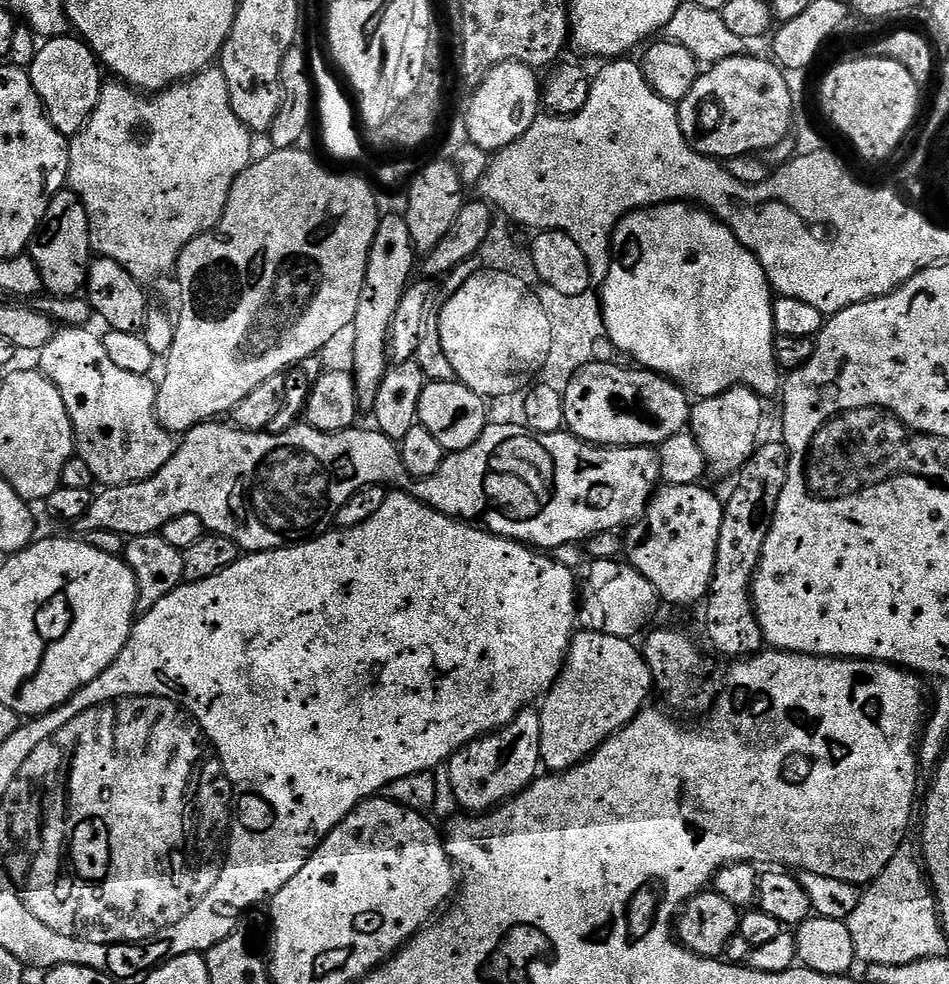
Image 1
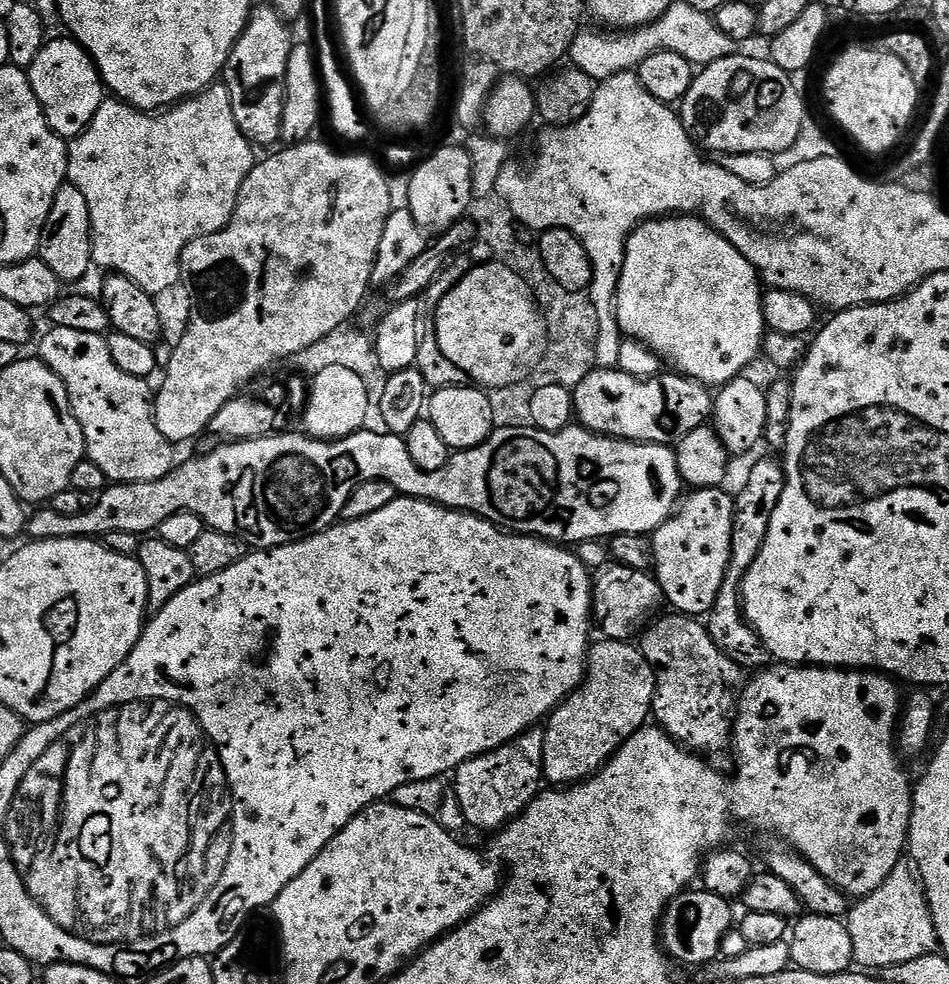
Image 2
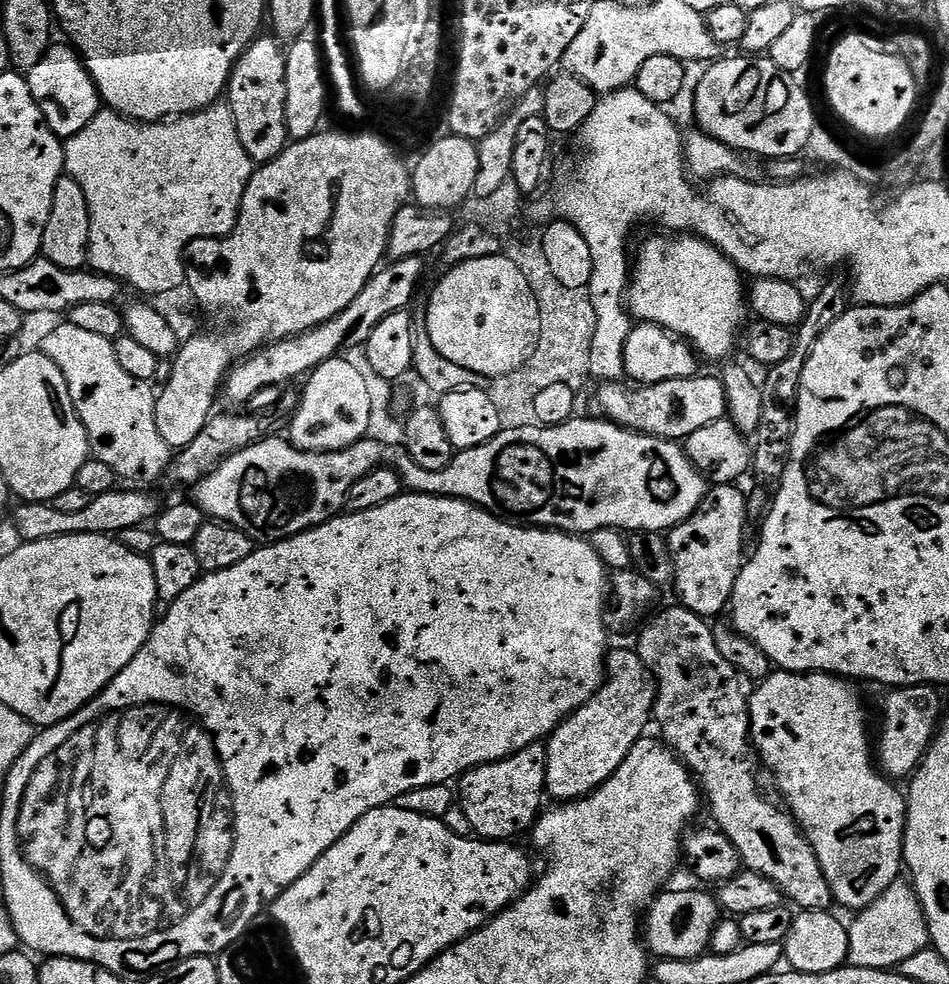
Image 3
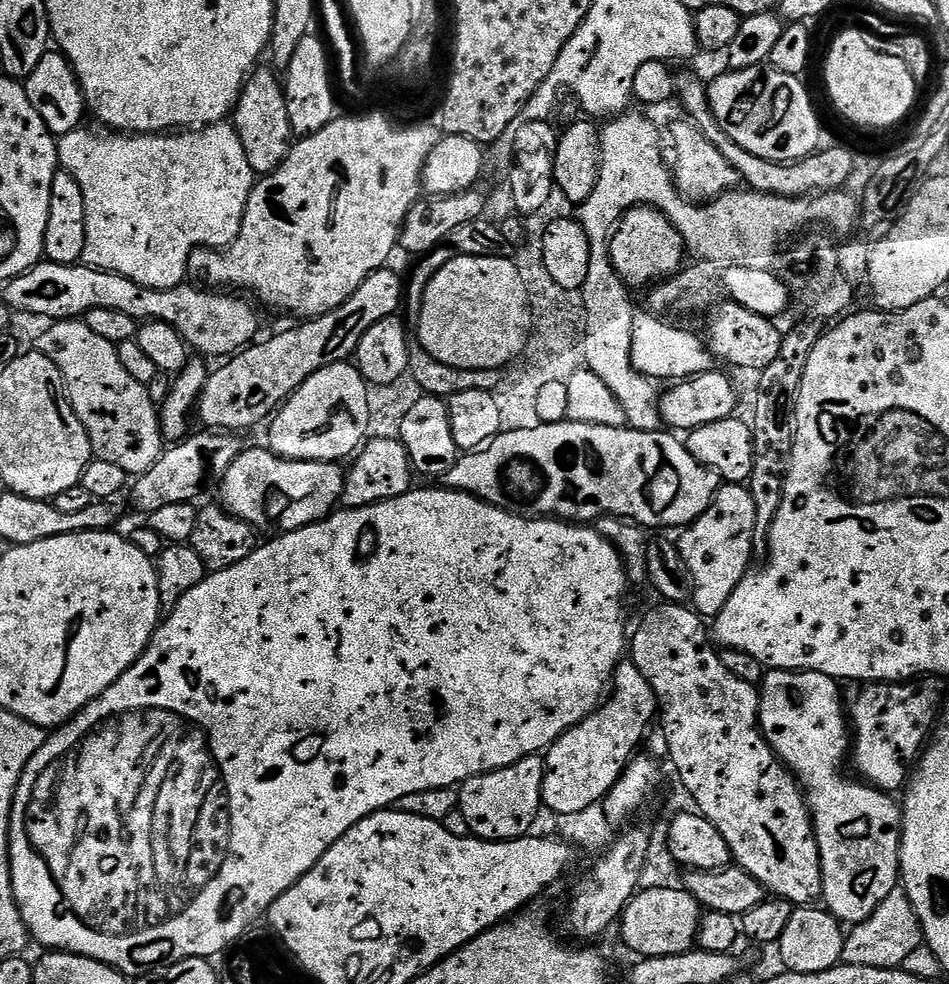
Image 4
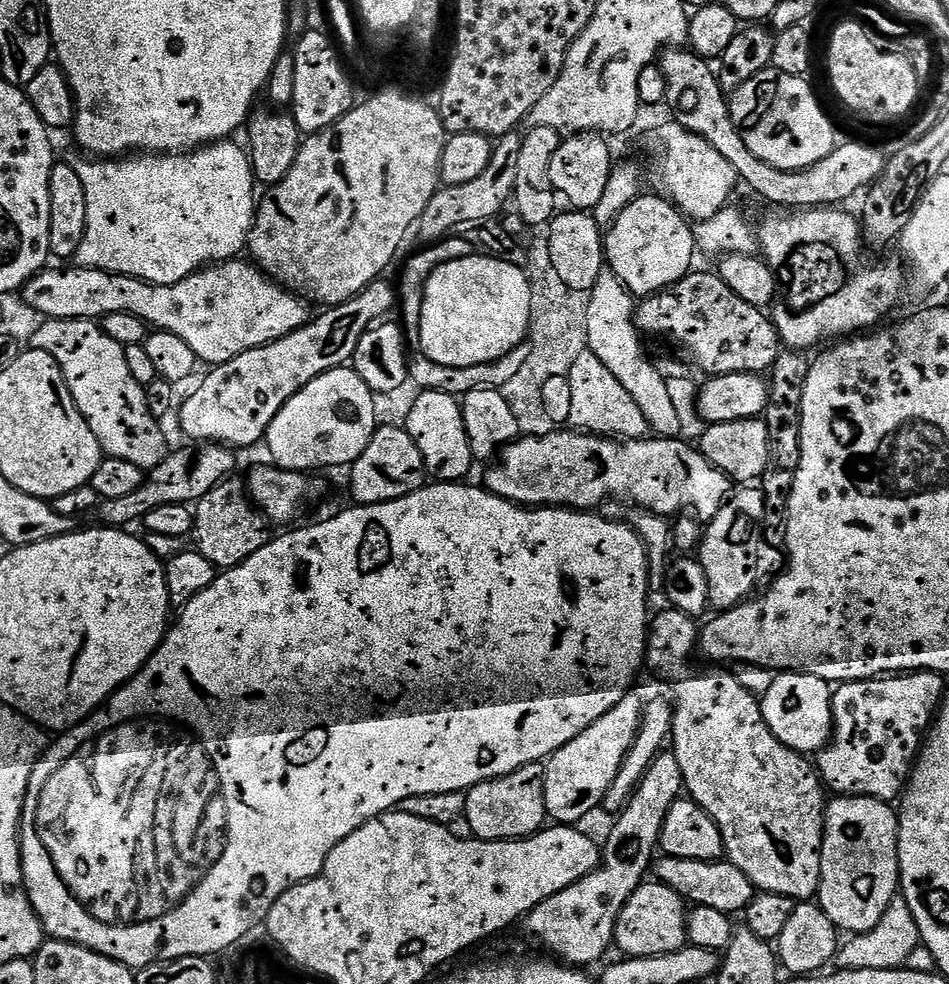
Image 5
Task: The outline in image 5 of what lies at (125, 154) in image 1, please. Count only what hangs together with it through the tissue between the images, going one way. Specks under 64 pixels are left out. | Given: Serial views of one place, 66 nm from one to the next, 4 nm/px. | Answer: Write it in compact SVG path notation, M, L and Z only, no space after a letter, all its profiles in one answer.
M217 142L197 148L191 154L132 154L127 158L84 158L75 161L78 178L82 178L82 190L86 190L86 234L82 246L78 246L75 263L82 268L97 268L103 272L117 272L123 276L133 276L151 284L177 284L205 266L239 257L248 247L248 235L256 222L258 207L258 185L252 174L249 153L236 142Z

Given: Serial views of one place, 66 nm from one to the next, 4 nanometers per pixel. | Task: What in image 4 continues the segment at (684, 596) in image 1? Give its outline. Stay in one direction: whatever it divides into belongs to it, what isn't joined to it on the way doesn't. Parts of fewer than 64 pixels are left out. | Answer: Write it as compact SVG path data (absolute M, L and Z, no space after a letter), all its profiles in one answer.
M721 483L711 506L680 534L680 556L686 562L686 570L690 570L692 579L691 603L701 616L714 618L722 606L730 602L730 594L734 594L742 578L753 567L755 502L749 489L744 484Z

